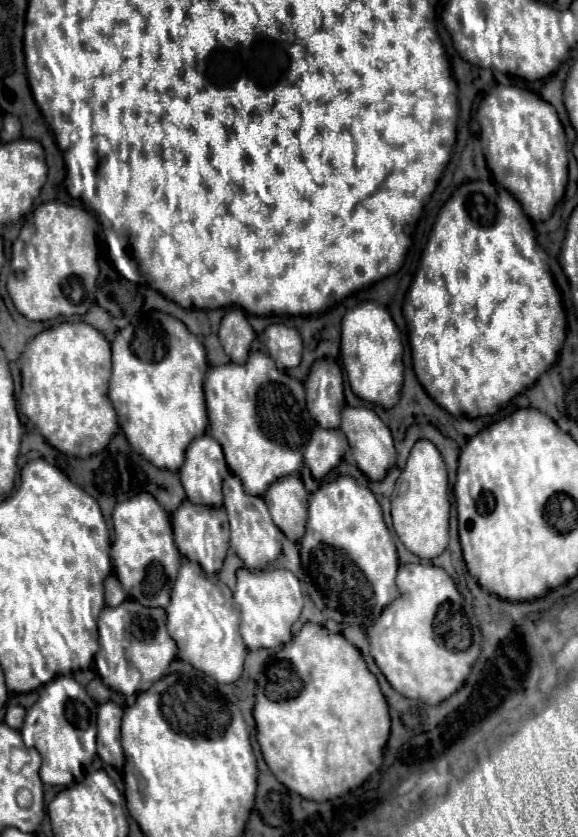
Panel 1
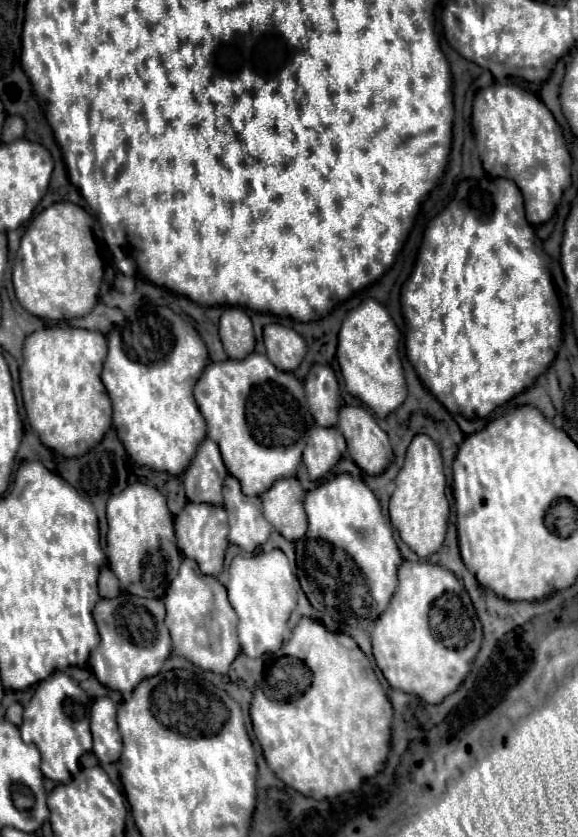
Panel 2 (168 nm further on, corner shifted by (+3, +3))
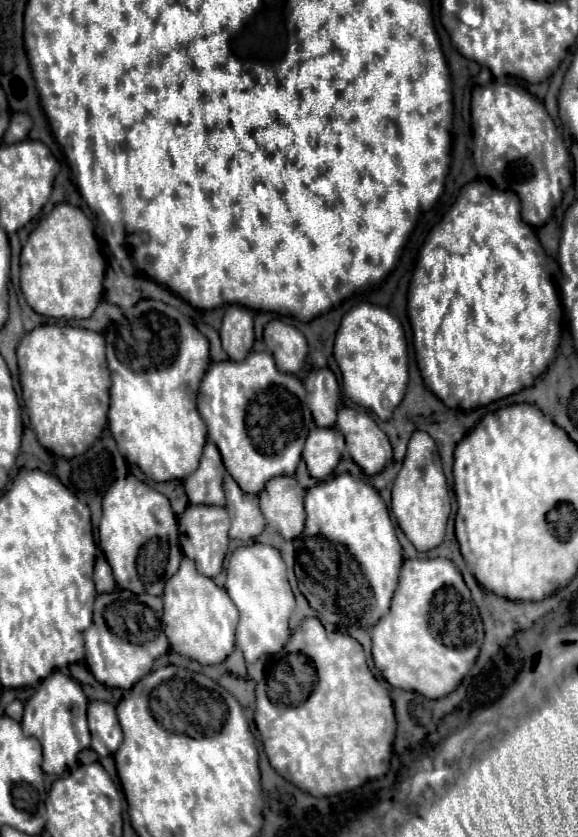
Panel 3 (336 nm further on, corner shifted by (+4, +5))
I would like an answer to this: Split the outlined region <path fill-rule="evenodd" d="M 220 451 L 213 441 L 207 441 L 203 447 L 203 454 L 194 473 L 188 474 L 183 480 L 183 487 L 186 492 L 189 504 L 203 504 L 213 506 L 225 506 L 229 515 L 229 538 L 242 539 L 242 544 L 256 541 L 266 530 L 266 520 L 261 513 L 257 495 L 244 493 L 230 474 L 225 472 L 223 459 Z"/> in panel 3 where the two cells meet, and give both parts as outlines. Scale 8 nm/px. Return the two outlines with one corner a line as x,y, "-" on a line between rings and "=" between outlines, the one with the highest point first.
207,441
194,473
183,480
189,504
225,506
223,480
226,474
220,451
213,441
=
230,474
223,480
225,508
229,515
229,538
242,539
242,544
256,541
266,530
266,520
261,513
257,495
244,493

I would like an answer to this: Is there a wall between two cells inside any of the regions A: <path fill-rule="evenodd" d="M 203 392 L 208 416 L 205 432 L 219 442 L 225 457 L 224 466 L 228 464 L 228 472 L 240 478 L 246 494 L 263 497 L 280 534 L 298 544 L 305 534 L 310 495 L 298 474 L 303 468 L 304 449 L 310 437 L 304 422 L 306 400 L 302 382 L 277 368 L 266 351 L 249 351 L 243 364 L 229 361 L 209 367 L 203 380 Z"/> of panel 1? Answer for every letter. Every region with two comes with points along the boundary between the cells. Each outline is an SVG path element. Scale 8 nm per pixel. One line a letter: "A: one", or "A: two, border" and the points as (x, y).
A: two, border (297, 474), (292, 472), (278, 477), (266, 489), (263, 497)

